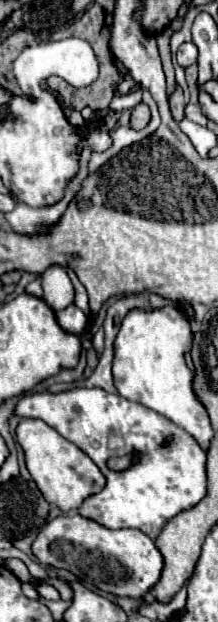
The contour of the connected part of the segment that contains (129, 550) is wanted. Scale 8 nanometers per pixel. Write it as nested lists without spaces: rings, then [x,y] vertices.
[[[79,513],[61,515],[37,533],[33,545],[33,555],[43,565],[55,569],[67,569],[81,581],[99,587],[101,591],[141,599],[159,581],[163,569],[163,557],[155,547],[155,541],[137,529],[107,529],[99,523],[81,517]]]

